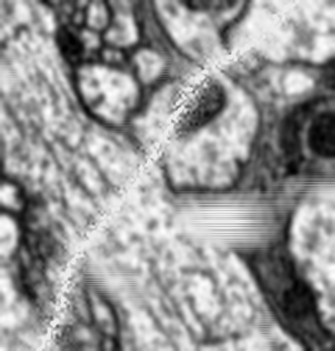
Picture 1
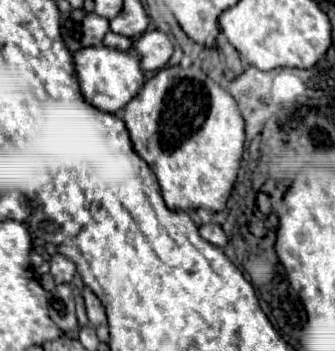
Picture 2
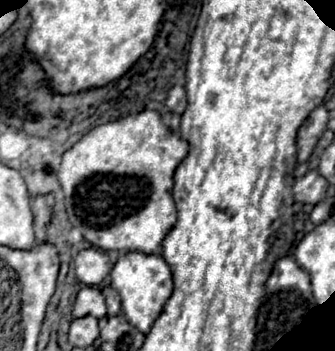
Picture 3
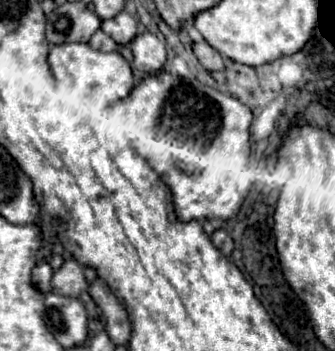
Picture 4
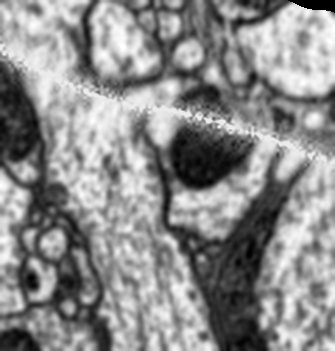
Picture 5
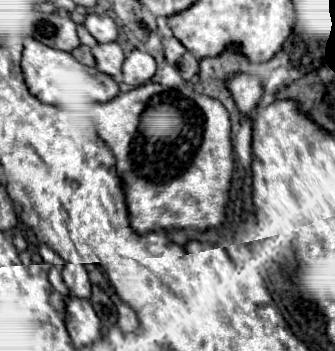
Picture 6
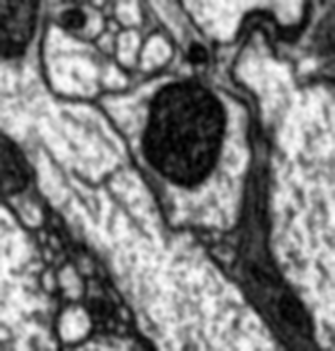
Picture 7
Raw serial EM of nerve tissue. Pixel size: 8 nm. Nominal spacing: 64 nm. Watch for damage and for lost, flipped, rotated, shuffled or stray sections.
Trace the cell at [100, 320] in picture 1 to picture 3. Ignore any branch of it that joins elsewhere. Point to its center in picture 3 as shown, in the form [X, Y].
[308, 134]

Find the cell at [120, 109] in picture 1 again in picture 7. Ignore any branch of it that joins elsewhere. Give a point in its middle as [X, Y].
[75, 69]

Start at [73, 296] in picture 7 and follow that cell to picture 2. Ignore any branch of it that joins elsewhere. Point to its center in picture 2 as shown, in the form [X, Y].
[62, 269]

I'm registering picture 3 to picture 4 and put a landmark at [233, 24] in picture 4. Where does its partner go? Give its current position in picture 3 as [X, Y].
[3, 224]

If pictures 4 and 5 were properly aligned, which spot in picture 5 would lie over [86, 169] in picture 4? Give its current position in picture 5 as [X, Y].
[97, 146]

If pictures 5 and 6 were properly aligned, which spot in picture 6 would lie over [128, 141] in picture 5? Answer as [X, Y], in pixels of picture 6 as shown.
[86, 154]

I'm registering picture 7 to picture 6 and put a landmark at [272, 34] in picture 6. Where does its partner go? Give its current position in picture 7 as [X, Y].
[295, 26]

